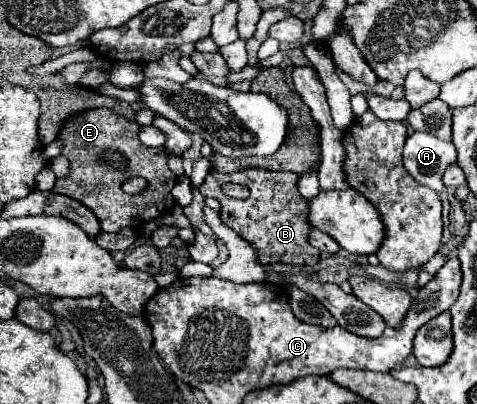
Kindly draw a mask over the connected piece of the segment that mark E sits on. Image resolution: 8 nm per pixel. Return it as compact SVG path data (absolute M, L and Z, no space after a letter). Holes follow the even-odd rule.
M94 108L68 116L62 122L58 140L62 142L62 154L70 160L70 176L64 180L56 180L54 192L70 196L90 208L104 232L116 232L120 228L138 230L144 222L154 220L168 212L174 206L172 188L176 184L176 176L168 170L164 148L148 148L138 142L140 124L130 120L110 108ZM116 150L124 154L124 160L118 164L110 164L102 158L102 152ZM128 176L142 176L148 186L140 194L124 194L122 182Z

